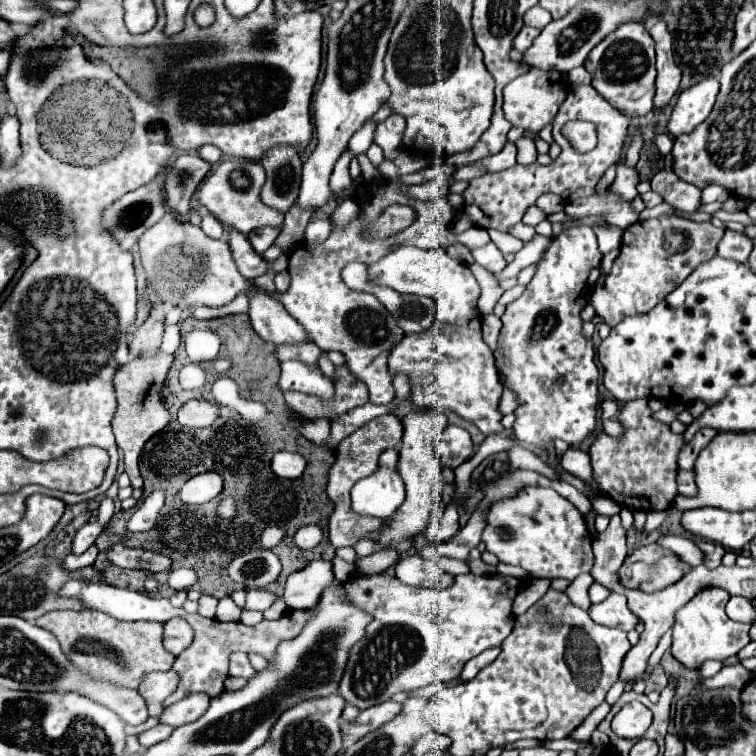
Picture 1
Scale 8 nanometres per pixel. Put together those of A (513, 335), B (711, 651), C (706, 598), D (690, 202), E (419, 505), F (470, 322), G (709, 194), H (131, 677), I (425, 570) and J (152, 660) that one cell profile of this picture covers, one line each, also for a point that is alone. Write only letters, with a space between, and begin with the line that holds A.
A
B C
D
E
F
G
H J
I

